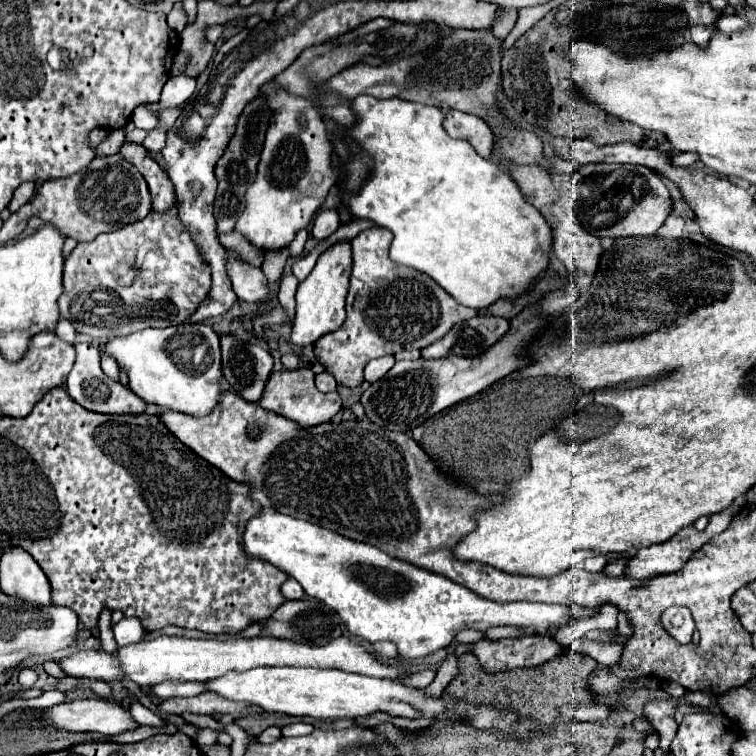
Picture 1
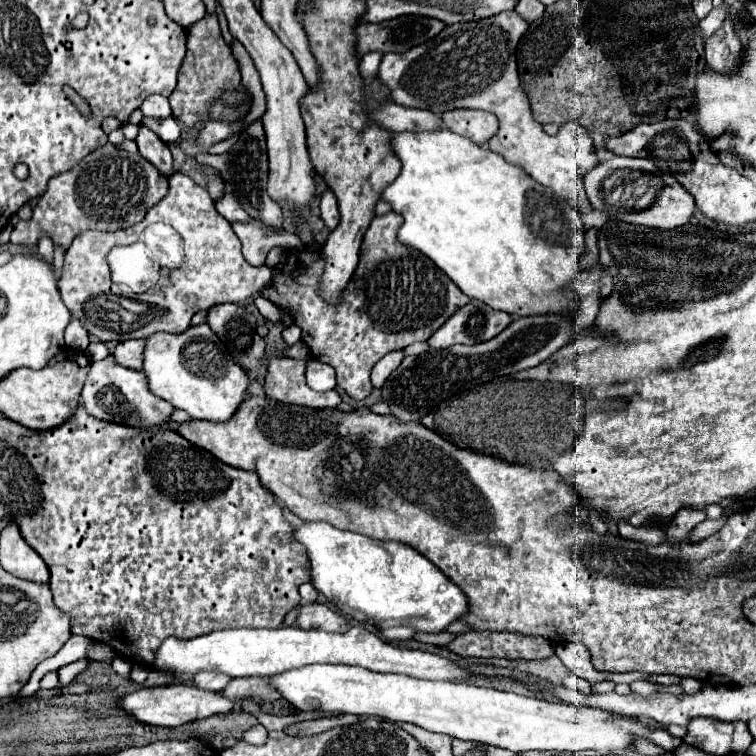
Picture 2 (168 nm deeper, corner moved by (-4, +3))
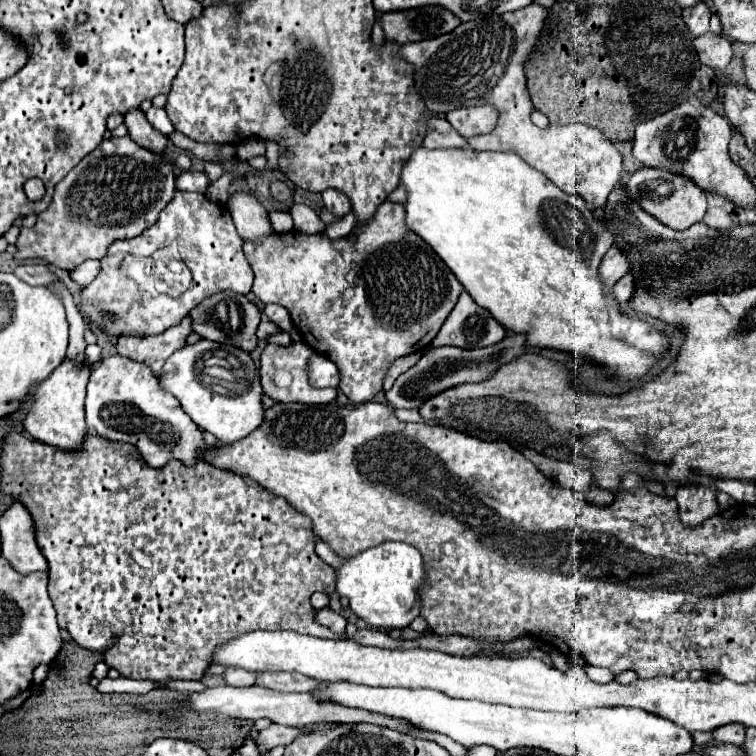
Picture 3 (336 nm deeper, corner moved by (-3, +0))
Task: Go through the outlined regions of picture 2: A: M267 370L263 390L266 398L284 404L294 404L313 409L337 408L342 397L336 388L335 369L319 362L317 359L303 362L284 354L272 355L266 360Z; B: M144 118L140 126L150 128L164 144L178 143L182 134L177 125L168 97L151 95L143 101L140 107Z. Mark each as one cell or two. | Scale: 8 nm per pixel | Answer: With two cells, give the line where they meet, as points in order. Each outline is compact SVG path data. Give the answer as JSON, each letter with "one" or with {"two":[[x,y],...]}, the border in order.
{"A":{"two":[[306,362],[305,379],[312,389],[317,391],[334,389]]},"B":{"two":[[172,115],[161,118],[144,117]]}}

